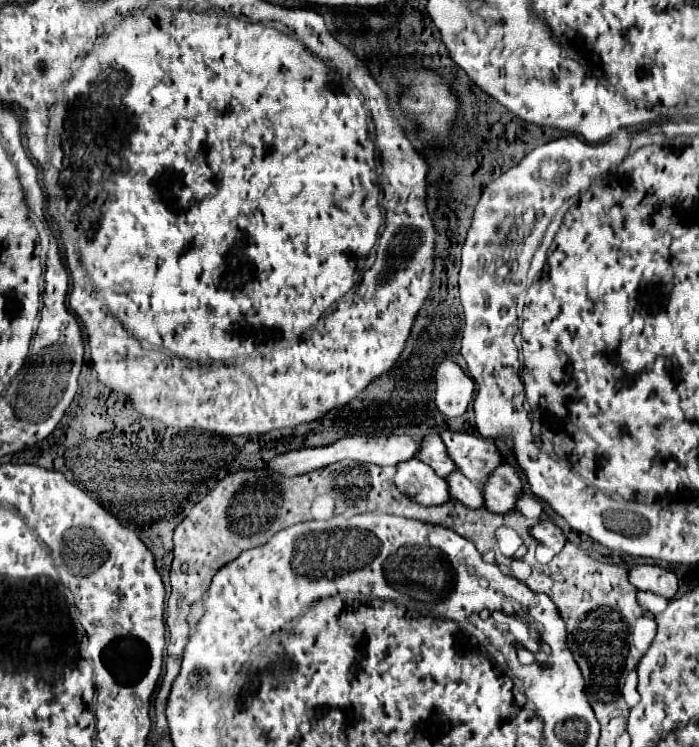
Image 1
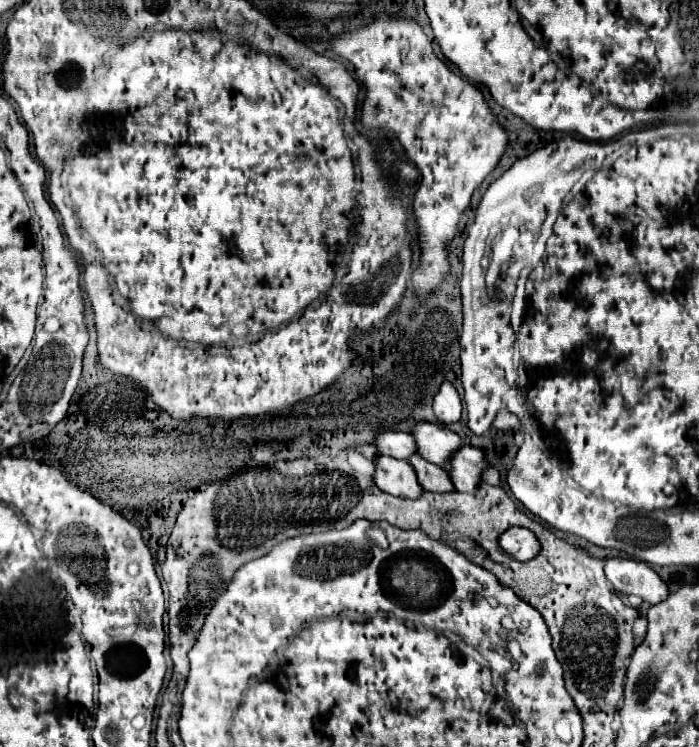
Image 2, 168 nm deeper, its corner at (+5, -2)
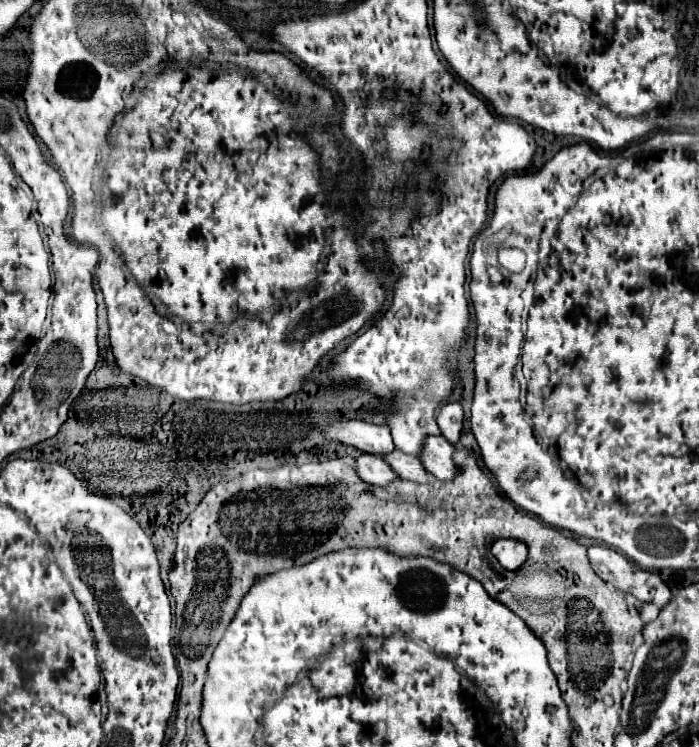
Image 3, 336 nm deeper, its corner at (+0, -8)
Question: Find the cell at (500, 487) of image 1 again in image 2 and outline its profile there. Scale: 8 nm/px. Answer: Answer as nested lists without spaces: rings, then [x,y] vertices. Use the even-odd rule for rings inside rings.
[[[463,445],[463,451],[451,459],[451,479],[455,483],[457,491],[463,493],[475,493],[479,489],[479,483],[483,479],[483,473],[487,469],[487,459],[481,449],[475,449],[471,445]]]

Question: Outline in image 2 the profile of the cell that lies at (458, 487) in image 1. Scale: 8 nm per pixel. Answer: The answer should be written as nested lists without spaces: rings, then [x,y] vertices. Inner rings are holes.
[[[415,455],[415,459],[409,459],[411,465],[415,465],[415,471],[419,475],[419,483],[423,483],[425,491],[433,493],[451,493],[455,491],[455,485],[449,477],[449,473],[441,467],[435,467],[433,463],[427,463],[423,457]]]

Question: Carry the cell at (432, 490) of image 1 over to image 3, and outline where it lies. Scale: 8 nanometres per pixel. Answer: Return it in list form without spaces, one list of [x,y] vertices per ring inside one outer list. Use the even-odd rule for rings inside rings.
[[[362,453],[356,459],[356,473],[362,481],[372,485],[386,485],[396,479],[396,473],[392,473],[392,467],[388,463],[384,463],[376,455],[366,455],[366,453]]]

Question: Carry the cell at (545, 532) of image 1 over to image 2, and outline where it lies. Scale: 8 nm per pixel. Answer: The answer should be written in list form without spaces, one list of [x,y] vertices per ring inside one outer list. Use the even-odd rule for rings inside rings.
[[[509,527],[499,537],[499,545],[505,553],[513,555],[517,561],[533,559],[541,551],[539,539],[529,529],[523,529],[523,527]]]

